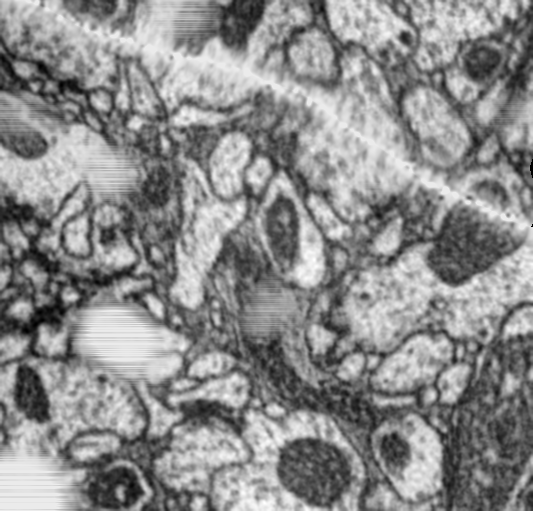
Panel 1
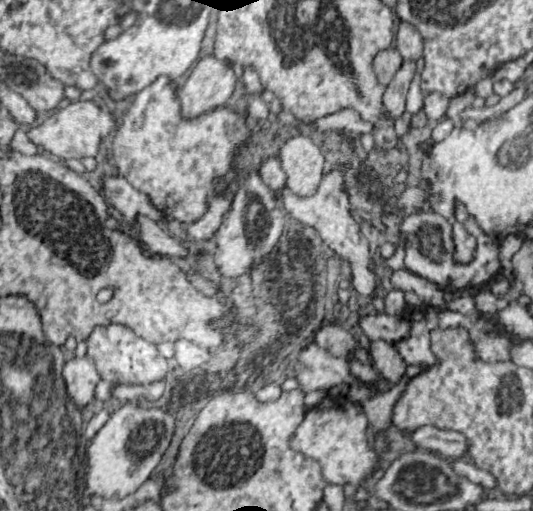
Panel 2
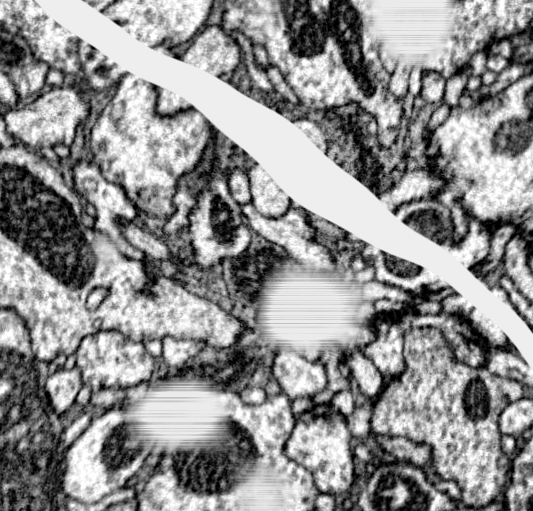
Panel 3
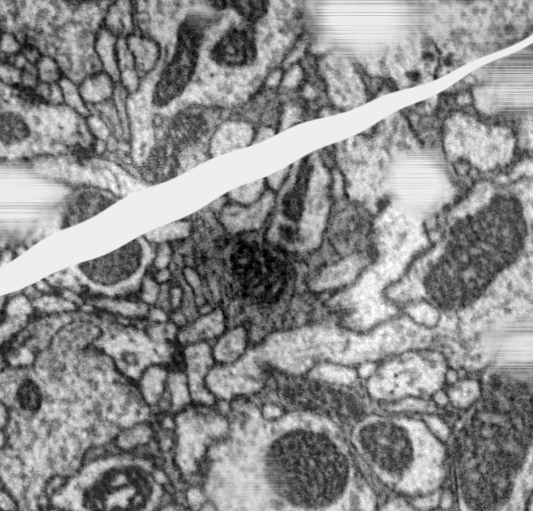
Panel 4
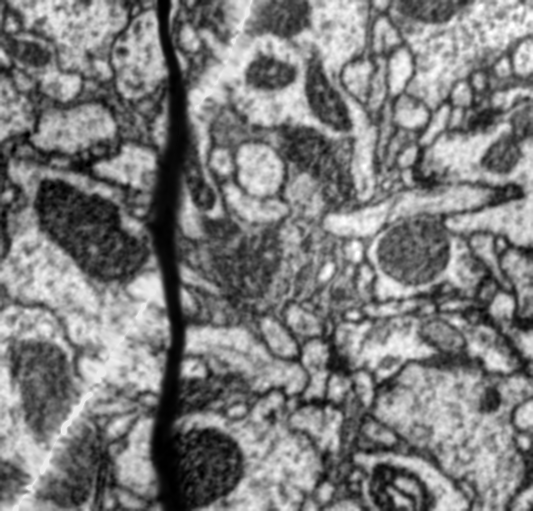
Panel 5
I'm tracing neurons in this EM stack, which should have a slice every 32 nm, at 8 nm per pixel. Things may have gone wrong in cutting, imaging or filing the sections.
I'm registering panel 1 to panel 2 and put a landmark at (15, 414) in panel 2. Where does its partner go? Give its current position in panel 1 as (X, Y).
(518, 408)

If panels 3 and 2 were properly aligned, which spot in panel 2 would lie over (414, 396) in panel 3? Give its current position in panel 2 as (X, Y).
(441, 389)

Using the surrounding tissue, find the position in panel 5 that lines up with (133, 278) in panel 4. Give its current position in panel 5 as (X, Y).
(387, 276)

